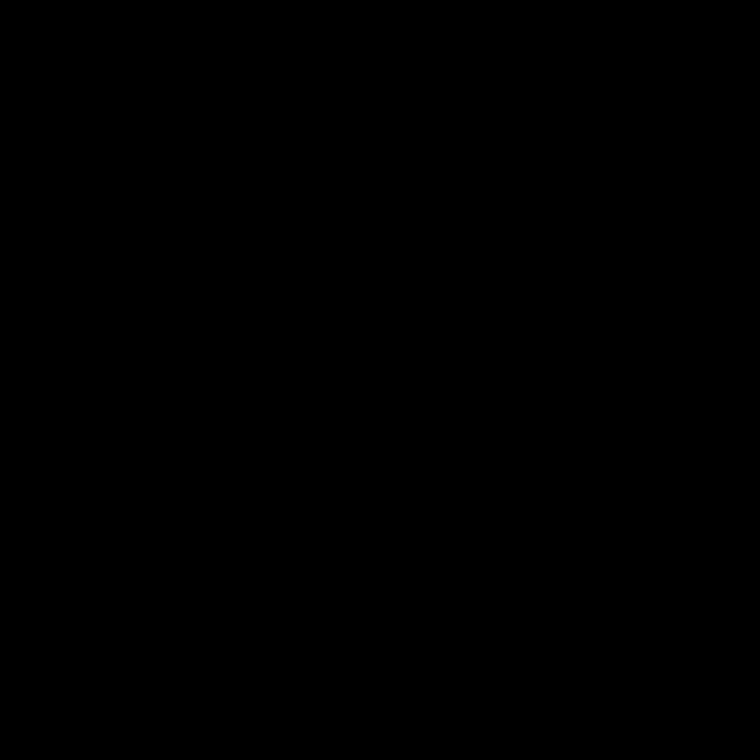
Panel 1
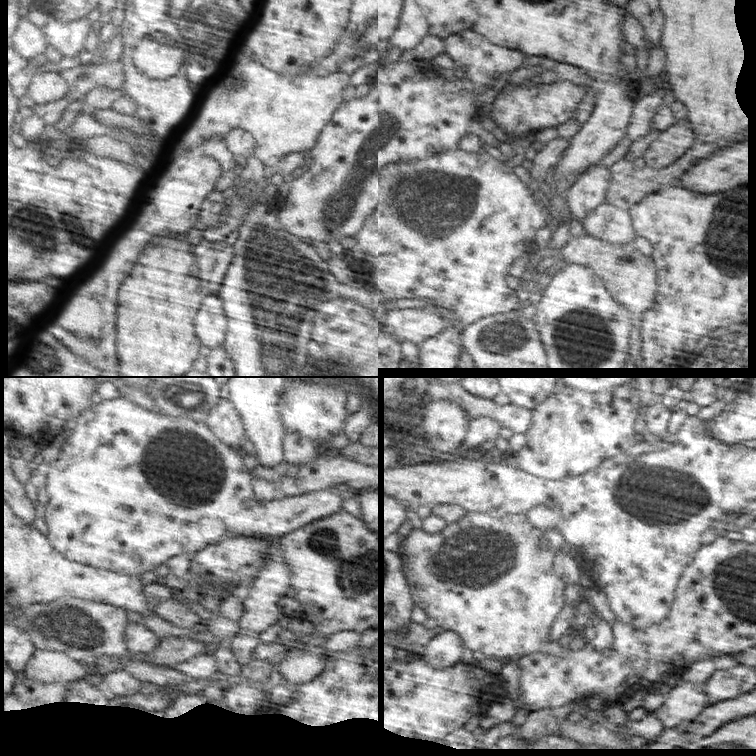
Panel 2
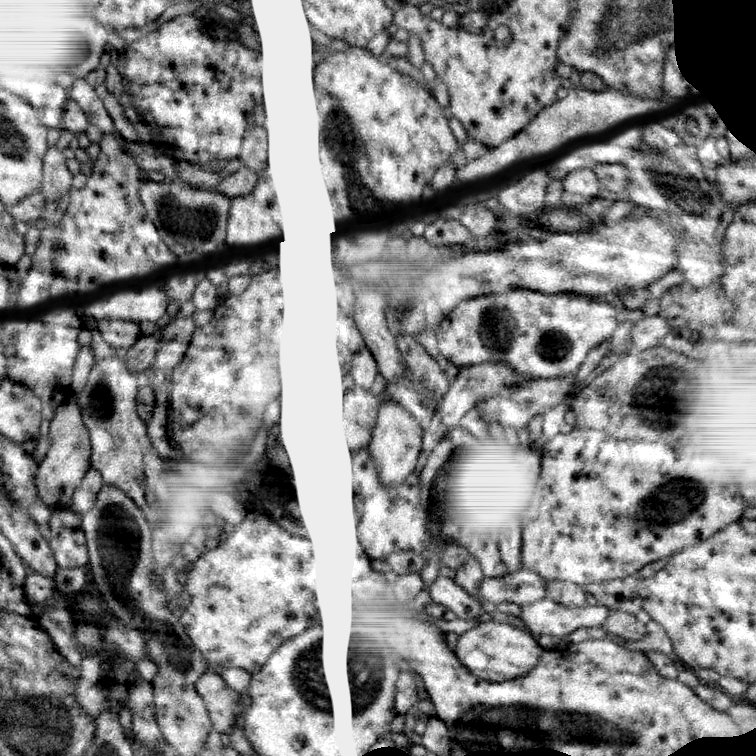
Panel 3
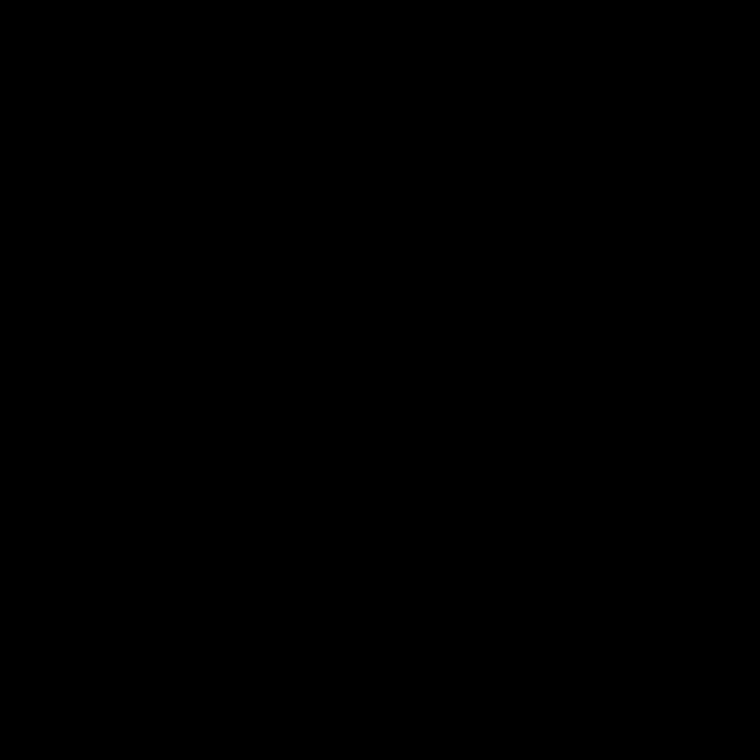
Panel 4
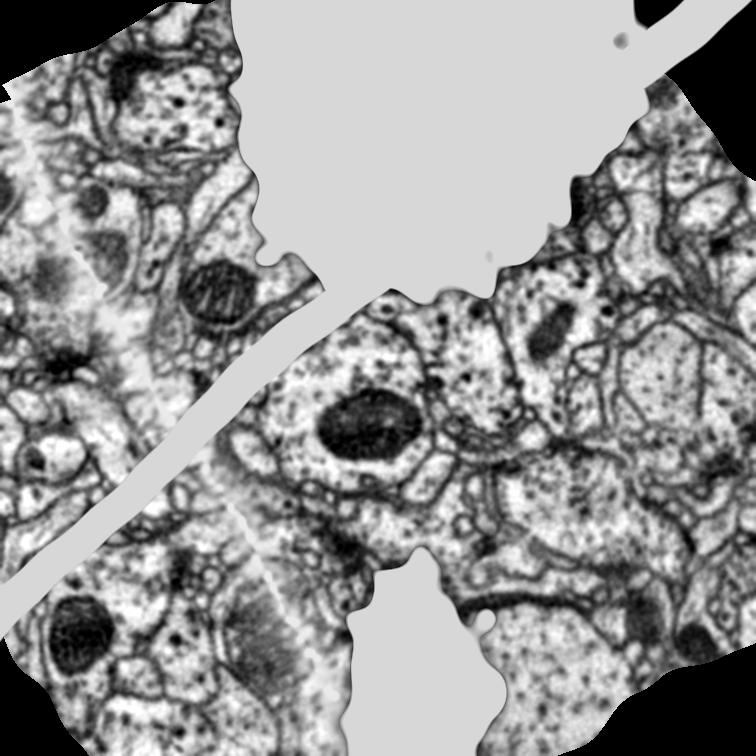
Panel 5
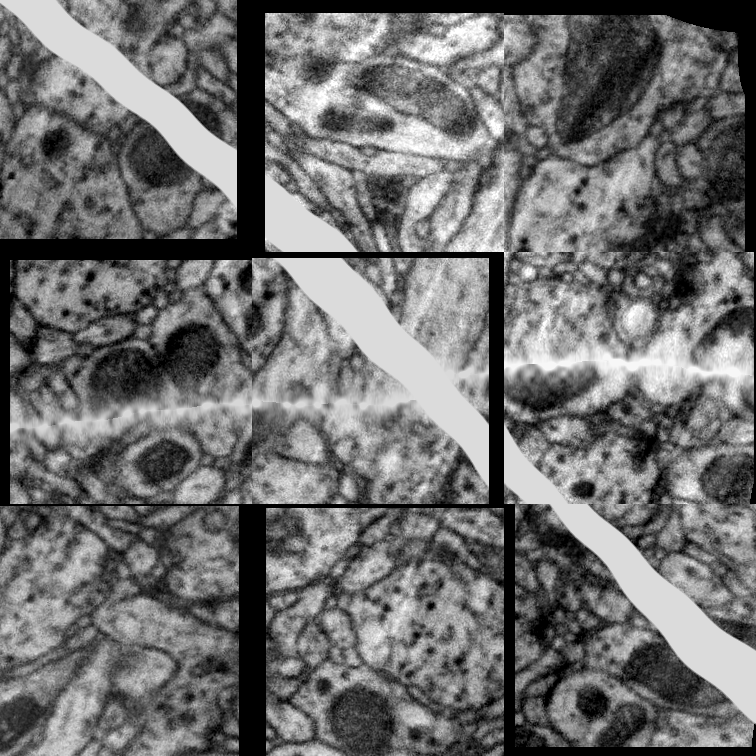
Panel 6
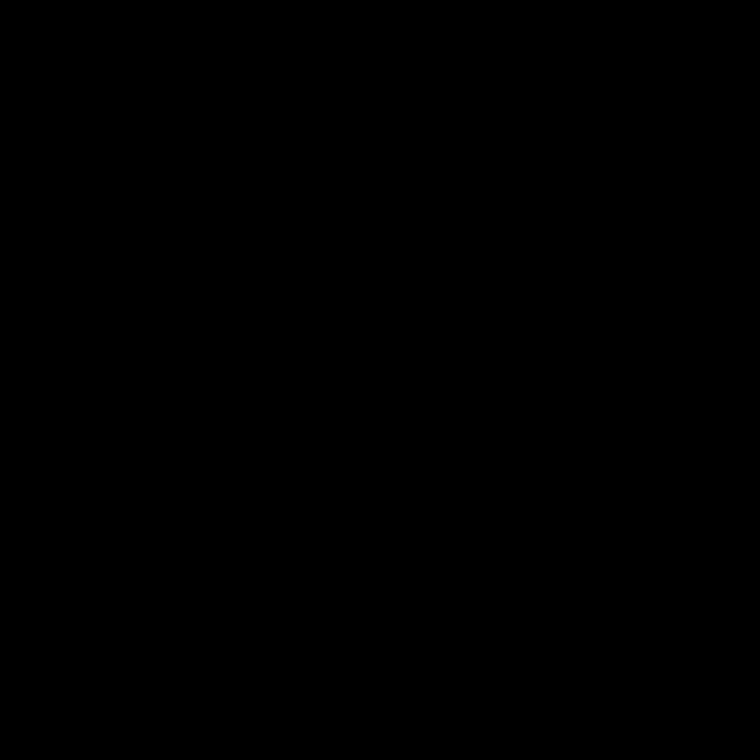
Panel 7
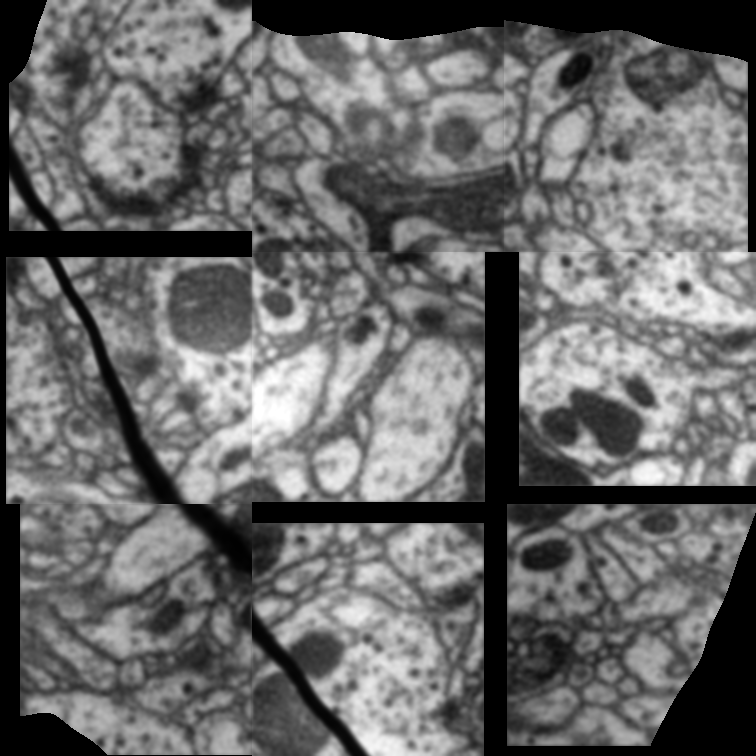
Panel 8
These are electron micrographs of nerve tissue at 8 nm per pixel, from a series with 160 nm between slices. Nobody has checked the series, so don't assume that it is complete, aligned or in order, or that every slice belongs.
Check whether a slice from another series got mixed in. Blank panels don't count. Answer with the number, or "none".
5

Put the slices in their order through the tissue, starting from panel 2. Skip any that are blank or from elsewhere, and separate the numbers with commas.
2, 8, 6, 3

